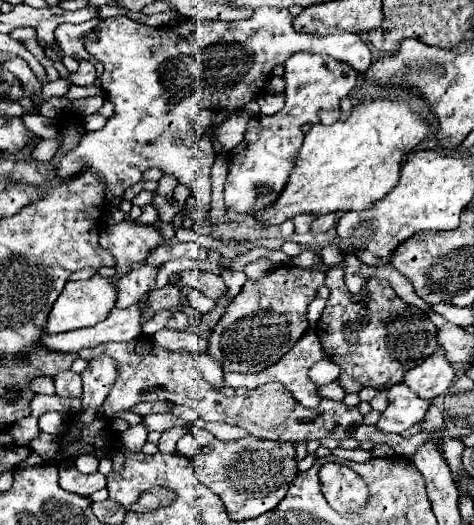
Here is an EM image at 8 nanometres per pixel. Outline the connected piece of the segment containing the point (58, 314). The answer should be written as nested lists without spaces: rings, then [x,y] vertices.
[[[91,276],[89,280],[69,280],[59,294],[59,300],[55,302],[55,308],[49,314],[47,330],[77,330],[83,326],[95,326],[97,322],[103,322],[117,300],[117,278],[103,278],[103,276]]]

